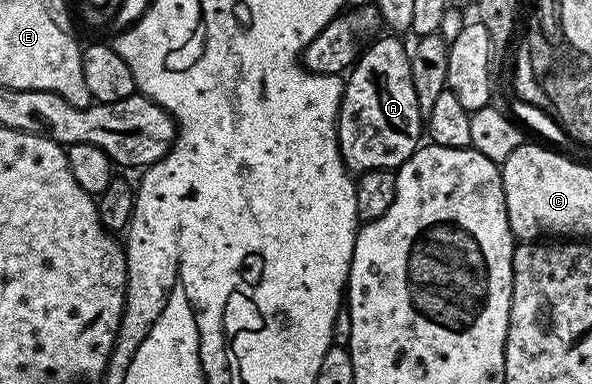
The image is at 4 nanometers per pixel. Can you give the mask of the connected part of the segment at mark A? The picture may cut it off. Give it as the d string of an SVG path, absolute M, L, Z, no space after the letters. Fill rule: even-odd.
M379 36L363 49L359 54L357 62L354 63L349 71L350 79L345 79L342 87L342 103L338 109L338 151L344 160L347 170L351 172L361 172L364 170L394 170L403 166L408 159L418 151L418 147L424 138L424 115L420 104L416 100L416 88L412 85L412 68L410 67L410 50L401 42L401 37L390 36L394 38L386 38L387 36Z

